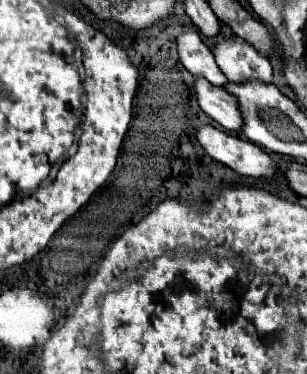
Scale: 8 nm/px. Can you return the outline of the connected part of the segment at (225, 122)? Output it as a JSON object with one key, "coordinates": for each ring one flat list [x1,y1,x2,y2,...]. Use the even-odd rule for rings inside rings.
{"coordinates":[[203,77,193,79,193,91,199,107,211,119,215,119,227,131,239,131,241,117,239,117,239,107,235,105,235,97,227,95,223,87,211,85]]}

